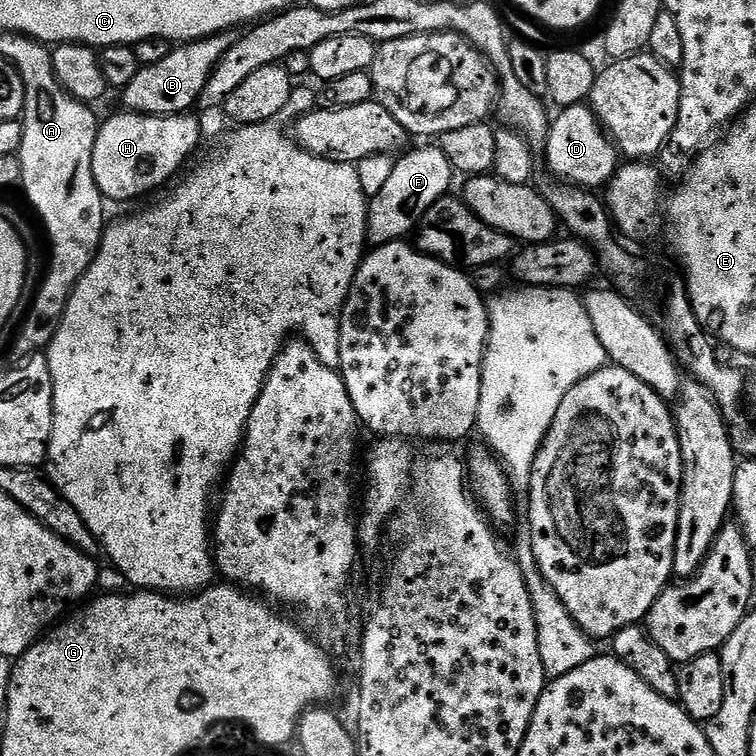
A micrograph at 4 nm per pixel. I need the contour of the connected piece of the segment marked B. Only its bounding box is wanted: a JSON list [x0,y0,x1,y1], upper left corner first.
[122,31,237,116]

